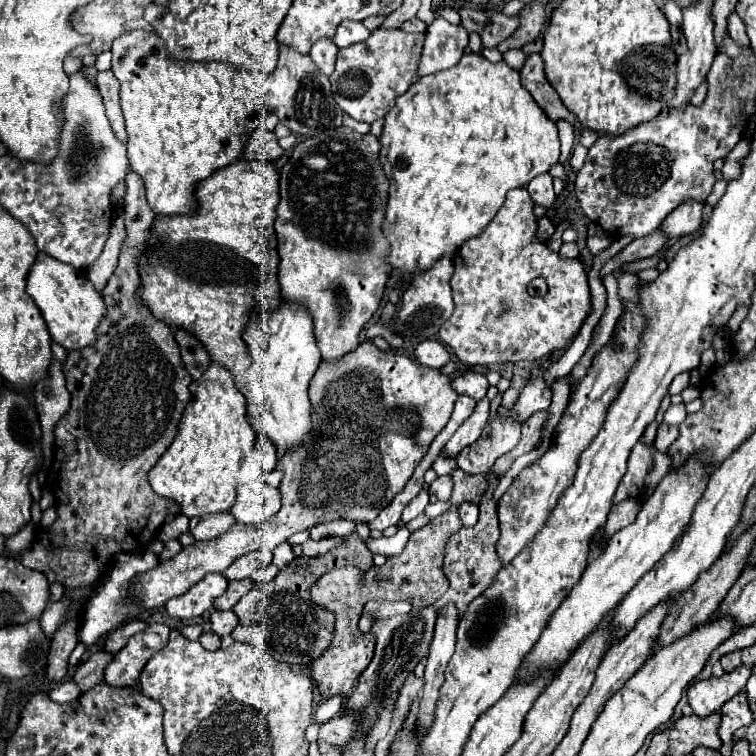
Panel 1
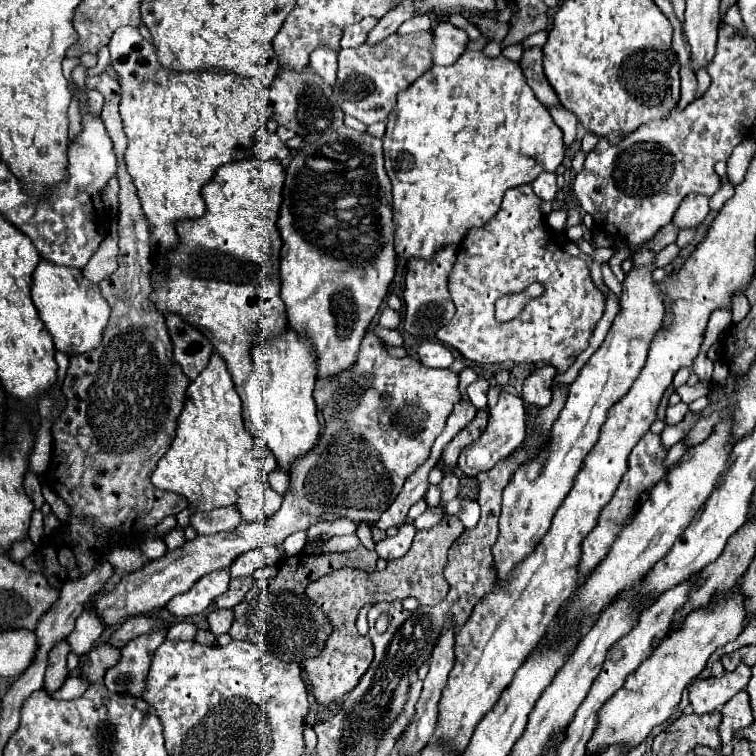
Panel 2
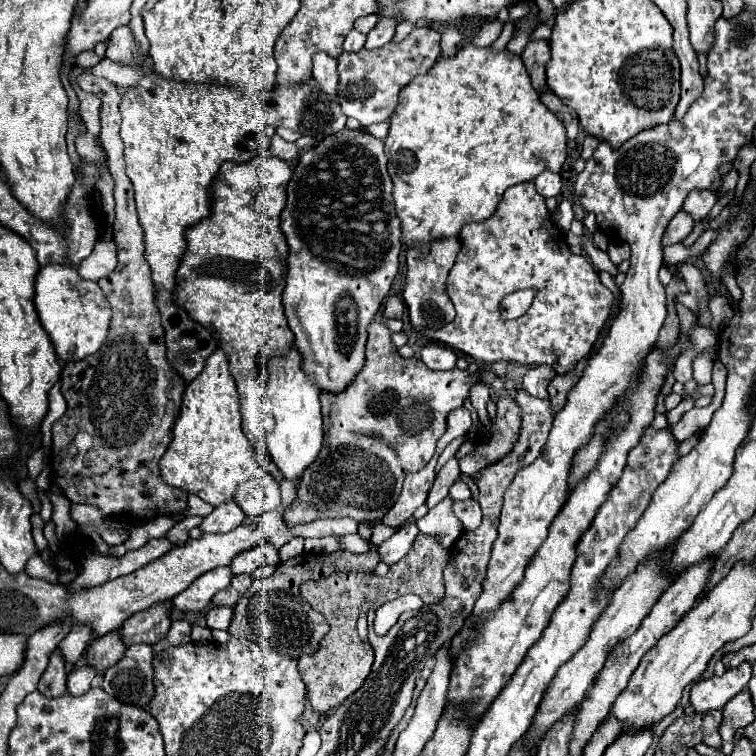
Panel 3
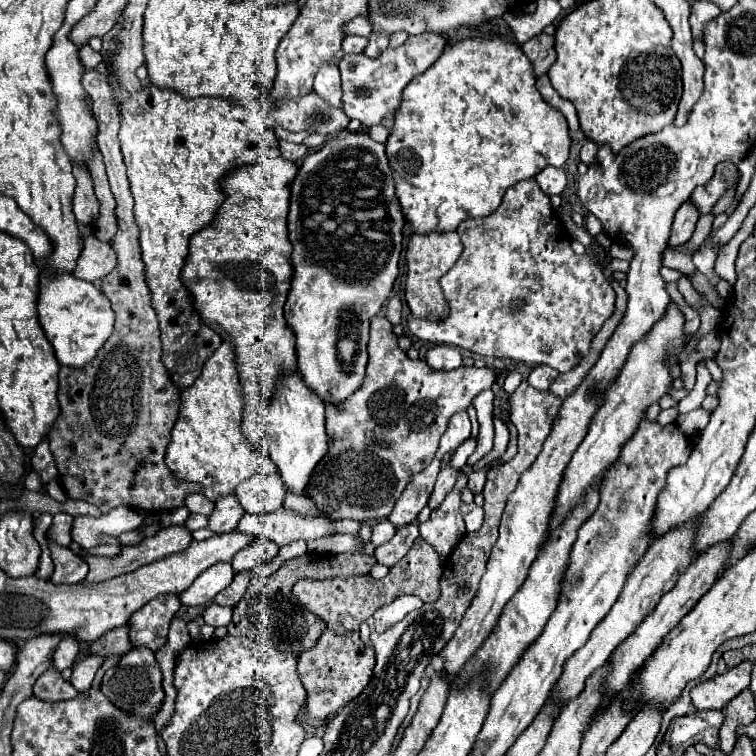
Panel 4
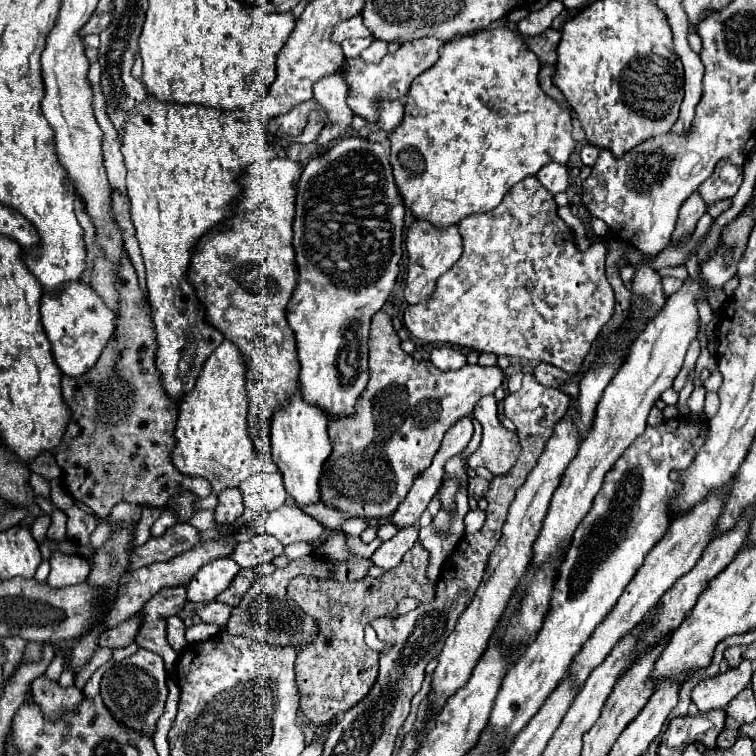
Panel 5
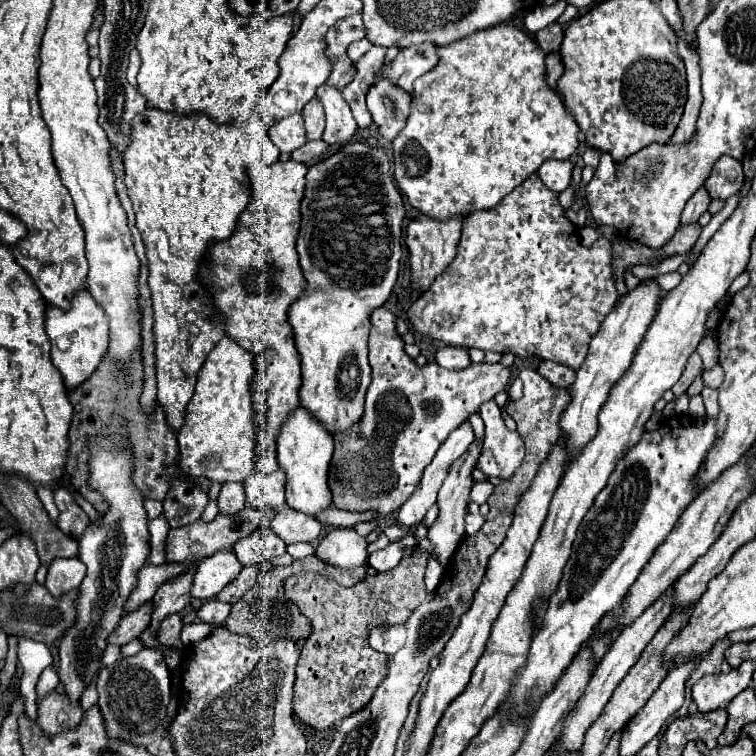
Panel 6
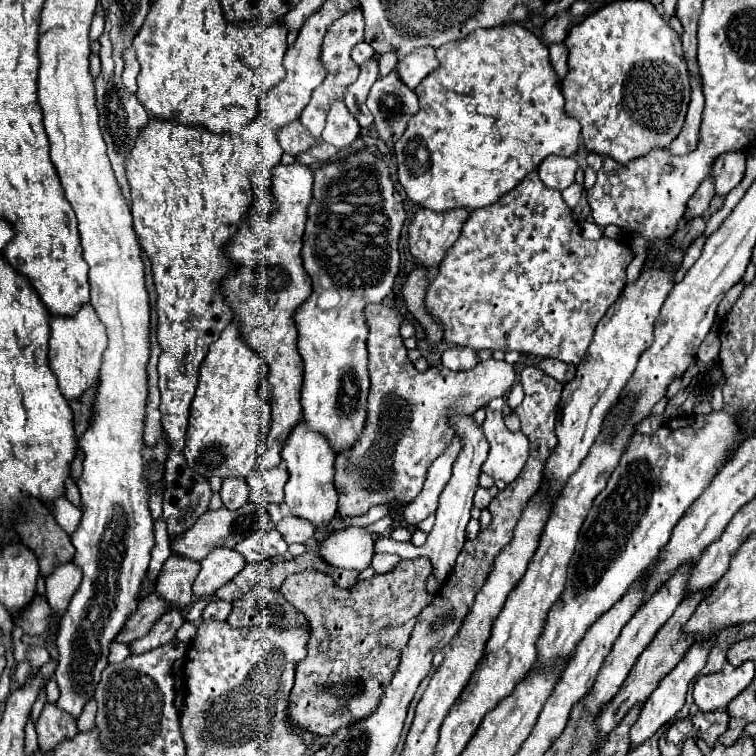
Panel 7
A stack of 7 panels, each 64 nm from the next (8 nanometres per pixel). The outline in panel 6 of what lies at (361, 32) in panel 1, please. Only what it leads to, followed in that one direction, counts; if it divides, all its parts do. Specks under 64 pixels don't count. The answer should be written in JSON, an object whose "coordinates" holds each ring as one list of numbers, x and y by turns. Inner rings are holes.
{"coordinates":[[364,38,364,40,360,40,360,42,350,44,350,48,348,48,348,56,350,56,352,62,356,62,356,60,360,60,360,58,370,50,370,48,372,48,372,44]]}

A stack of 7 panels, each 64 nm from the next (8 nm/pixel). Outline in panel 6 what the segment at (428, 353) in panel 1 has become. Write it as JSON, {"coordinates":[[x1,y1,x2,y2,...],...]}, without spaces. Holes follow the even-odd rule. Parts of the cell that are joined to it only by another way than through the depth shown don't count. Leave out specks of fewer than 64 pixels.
{"coordinates":[[446,346,446,348,438,350,436,352,436,362,442,368,448,368,448,370,464,370,466,366,472,364,468,350,458,348,458,346]]}

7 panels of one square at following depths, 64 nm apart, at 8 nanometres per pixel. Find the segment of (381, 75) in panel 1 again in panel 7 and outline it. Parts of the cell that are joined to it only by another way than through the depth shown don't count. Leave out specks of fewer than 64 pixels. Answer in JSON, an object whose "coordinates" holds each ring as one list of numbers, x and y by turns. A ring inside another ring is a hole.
{"coordinates":[[418,48,396,64,402,82,412,90,436,68,438,68,438,60,434,56,434,48]]}

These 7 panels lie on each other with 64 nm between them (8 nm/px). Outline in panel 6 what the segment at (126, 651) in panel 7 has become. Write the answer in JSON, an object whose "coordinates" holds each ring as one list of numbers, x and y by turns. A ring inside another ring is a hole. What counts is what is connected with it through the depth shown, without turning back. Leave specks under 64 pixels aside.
{"coordinates":[[108,644,106,646,106,652,102,656,102,664,104,666,110,666,110,664,114,664,120,658,122,658,122,648,120,646,114,646,114,644]]}

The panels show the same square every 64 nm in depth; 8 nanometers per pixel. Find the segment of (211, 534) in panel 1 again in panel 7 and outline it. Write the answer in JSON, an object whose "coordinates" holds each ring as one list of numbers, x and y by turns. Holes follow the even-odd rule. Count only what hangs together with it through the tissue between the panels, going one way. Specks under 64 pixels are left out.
{"coordinates":[[226,478,222,480,222,490,220,490,222,502,228,510,238,510,240,506,244,506,248,502,250,496,250,488,246,484,244,478]]}

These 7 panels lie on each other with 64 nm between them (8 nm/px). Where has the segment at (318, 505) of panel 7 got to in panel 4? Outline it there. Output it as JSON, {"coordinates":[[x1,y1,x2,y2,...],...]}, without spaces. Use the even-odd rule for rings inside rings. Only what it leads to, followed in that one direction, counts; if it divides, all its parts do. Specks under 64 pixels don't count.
{"coordinates":[[294,372,278,382,278,392,274,394,272,402,264,406,260,422,266,426,266,442,270,446,270,458,278,466,282,482,288,492,296,496,308,496,308,480,318,466,318,460,326,456,328,436,326,436,326,408,324,402,306,388,300,374]]}

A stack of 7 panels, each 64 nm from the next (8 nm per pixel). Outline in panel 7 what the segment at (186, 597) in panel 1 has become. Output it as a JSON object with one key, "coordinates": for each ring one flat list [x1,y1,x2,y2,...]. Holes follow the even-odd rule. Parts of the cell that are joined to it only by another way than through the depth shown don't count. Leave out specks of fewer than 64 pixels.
{"coordinates":[[216,548,202,560,202,570,194,580,192,592,198,598,208,598,214,596,214,592,230,582,242,568,246,560,236,550,228,548]]}

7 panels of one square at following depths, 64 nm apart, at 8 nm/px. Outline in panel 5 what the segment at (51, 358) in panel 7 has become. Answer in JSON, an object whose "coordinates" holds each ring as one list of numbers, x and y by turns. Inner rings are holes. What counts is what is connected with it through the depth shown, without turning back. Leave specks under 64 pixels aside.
{"coordinates":[[84,282,66,284,62,288,62,294,42,296,42,324,44,332,52,344,52,354,62,370,64,376,82,376,86,374,102,354,108,340,114,336,114,312,108,310,108,306,102,302,102,298]]}

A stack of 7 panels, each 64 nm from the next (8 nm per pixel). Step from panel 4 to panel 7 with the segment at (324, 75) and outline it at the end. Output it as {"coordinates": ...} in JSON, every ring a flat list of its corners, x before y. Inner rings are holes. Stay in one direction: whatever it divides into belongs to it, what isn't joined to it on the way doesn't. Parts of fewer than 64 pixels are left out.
{"coordinates":[[334,102,326,118,322,140,336,148,348,148,358,140,358,136,360,136,360,124,348,112,344,102]]}

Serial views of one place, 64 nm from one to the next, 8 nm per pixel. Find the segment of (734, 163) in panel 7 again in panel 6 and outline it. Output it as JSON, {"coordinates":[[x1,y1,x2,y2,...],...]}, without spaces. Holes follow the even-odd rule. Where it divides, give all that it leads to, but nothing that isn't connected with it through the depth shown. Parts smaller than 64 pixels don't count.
{"coordinates":[[722,156,712,168,712,176,706,180,710,196,722,200,736,194,742,188,742,184,744,184,742,162,734,160,732,156]]}

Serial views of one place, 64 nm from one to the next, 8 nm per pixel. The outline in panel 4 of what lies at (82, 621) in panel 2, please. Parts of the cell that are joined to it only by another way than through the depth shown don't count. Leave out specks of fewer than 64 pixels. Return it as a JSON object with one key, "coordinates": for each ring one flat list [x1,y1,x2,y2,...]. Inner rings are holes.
{"coordinates":[[64,636,64,640,58,644,58,648,54,652,54,666,58,668,58,672,74,666,78,652,80,652,78,640,72,638,72,636]]}

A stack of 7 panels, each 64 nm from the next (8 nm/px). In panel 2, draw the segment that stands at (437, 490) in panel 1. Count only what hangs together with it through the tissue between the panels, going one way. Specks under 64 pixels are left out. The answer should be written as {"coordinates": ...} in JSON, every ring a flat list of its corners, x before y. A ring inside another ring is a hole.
{"coordinates":[[446,476,446,478,442,478,440,488,442,488,442,500,444,500,444,502,450,502,450,500,454,500,454,498,460,498,462,484,460,484,458,476]]}

